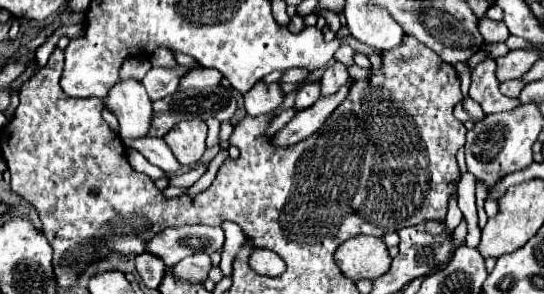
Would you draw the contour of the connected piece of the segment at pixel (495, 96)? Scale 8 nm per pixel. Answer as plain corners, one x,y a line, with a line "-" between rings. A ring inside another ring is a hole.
483,60
471,72
469,96
477,100
485,114
507,112
521,105
519,100
511,100
499,92
499,80
495,78
495,60

